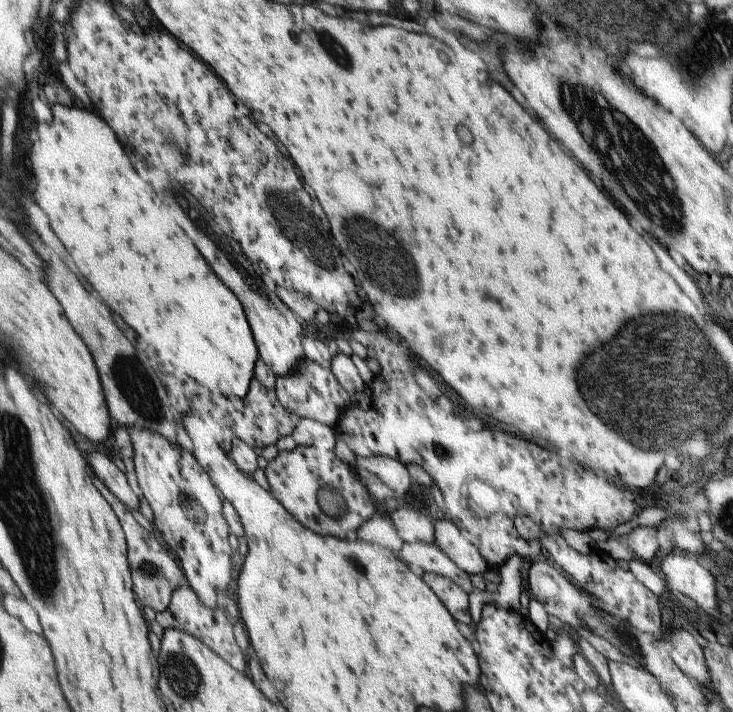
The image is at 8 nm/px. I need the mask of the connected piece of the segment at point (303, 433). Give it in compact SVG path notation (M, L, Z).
M305 417L297 419L296 424L294 433L291 435L296 445L314 446L323 451L334 450L335 428Z

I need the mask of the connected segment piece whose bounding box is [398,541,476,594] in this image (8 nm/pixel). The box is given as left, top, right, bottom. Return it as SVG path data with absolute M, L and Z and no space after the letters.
M421 541L404 543L398 554L402 562L410 562L410 566L419 566L424 573L433 573L452 579L468 594L476 590L471 584L470 575L462 572L436 542L433 544Z

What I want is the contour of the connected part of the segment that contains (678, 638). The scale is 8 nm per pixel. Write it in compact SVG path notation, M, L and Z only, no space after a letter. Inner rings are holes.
M674 625L669 637L671 644L670 656L686 676L695 678L699 685L709 683L709 672L703 653L703 646L698 644L696 638L687 629Z

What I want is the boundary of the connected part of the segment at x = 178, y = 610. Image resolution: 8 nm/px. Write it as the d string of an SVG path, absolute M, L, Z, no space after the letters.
M190 582L182 586L181 589L174 594L170 609L158 613L158 620L168 629L184 630L194 637L200 638L227 662L232 663L237 670L242 670L244 674L250 674L250 666L248 666L246 654L244 654L242 646L240 646L238 640L236 640L234 622L232 622L232 617L229 615L229 612L227 610L214 609L206 606L206 604L200 600L197 591L190 586Z

